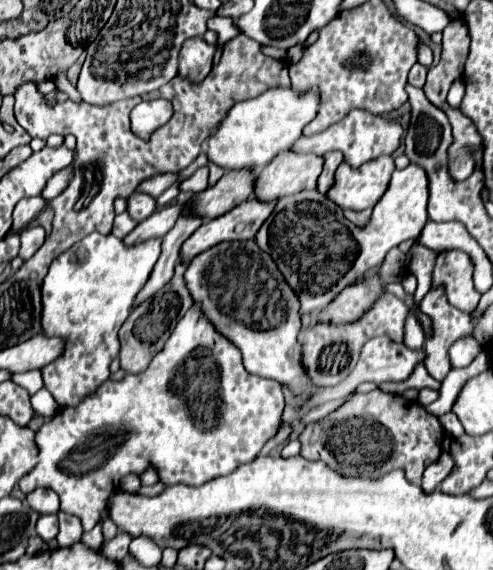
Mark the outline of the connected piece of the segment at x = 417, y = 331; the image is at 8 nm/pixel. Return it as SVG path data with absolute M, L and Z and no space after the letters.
M408 314L406 320L406 334L404 334L404 344L410 349L422 350L424 348L424 332L420 322L414 318L414 314Z

